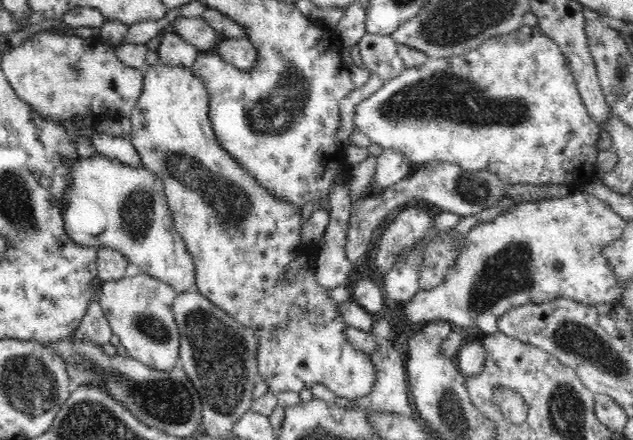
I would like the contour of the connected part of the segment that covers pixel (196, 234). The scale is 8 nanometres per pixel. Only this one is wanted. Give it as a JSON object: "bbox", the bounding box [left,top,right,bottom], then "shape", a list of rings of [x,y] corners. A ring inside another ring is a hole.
{"bbox":[128,63,378,400],"shape":[[[156,63],[148,65],[146,72],[143,73],[143,89],[139,96],[138,103],[132,110],[130,121],[128,123],[130,129],[130,140],[135,150],[140,153],[141,162],[150,173],[154,173],[160,183],[164,185],[164,192],[167,198],[168,206],[171,208],[174,226],[180,237],[186,244],[188,253],[194,261],[196,269],[196,288],[202,293],[212,304],[226,311],[234,320],[242,323],[244,326],[254,327],[256,335],[258,335],[258,374],[260,379],[265,380],[268,384],[268,391],[277,396],[282,391],[292,391],[299,394],[303,388],[311,388],[314,384],[322,384],[328,390],[332,391],[336,396],[349,400],[356,400],[366,396],[376,384],[376,376],[378,370],[375,364],[371,361],[369,353],[354,348],[347,340],[344,334],[345,328],[348,326],[342,317],[338,315],[338,302],[334,302],[327,292],[330,288],[320,286],[315,279],[315,264],[314,259],[320,244],[306,246],[301,242],[301,208],[278,200],[267,188],[262,188],[258,181],[250,173],[246,173],[246,168],[238,164],[237,160],[228,154],[228,151],[220,147],[220,143],[216,139],[216,134],[212,129],[212,122],[209,116],[209,94],[204,86],[204,83],[191,71],[191,68],[182,68],[180,66],[166,65],[164,63]],[[296,255],[304,255],[306,264],[302,270],[298,270],[294,280],[288,280],[288,284],[283,284],[283,276],[287,266],[295,259]]]}

